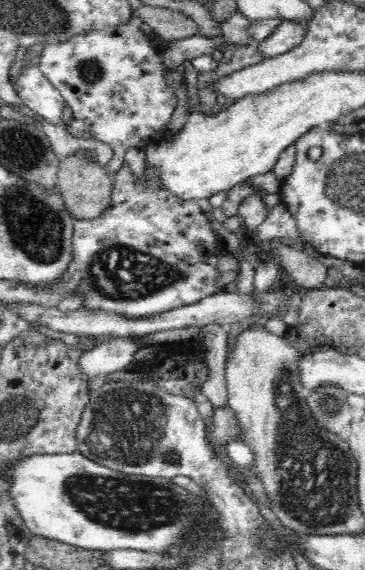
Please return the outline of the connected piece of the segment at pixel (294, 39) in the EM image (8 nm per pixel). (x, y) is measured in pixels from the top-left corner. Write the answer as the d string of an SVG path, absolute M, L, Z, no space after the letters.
M282 19L279 28L262 42L260 51L266 58L283 54L302 43L305 38L305 30L295 21Z

